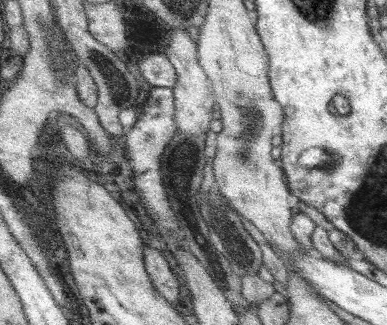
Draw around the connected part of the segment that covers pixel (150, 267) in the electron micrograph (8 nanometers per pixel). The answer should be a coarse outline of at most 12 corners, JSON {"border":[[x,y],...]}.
{"border":[[144,246],[156,290],[175,305],[179,282],[159,250]]}

